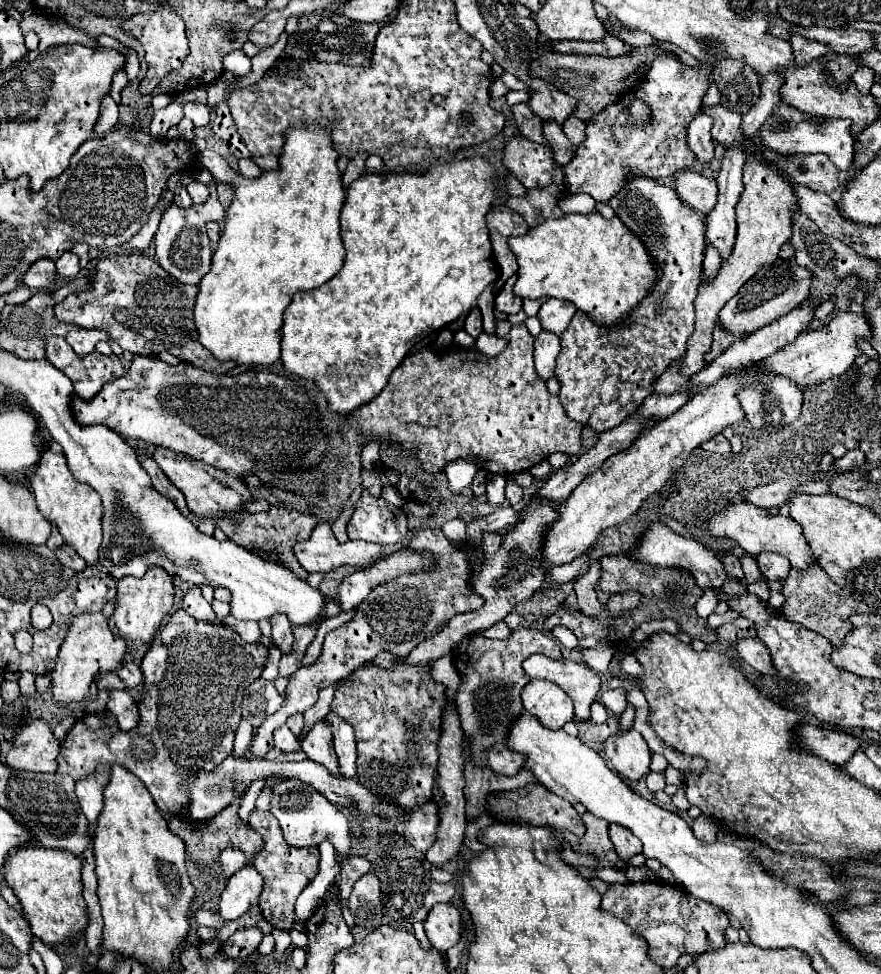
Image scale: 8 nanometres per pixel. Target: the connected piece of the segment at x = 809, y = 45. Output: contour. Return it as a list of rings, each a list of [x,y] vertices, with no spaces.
[[[794,34],[790,38],[790,44],[792,44],[792,52],[794,52],[794,64],[796,66],[806,66],[808,62],[816,60],[816,58],[824,58],[830,50],[828,46],[820,44],[820,42],[812,42],[812,40],[806,40],[802,38],[800,34]]]

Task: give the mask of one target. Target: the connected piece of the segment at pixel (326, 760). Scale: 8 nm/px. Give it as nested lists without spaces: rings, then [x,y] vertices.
[[[320,720],[310,734],[302,742],[302,750],[306,752],[308,760],[320,762],[326,770],[332,770],[332,774],[340,776],[338,762],[336,762],[336,752],[332,750],[332,728],[328,722]]]

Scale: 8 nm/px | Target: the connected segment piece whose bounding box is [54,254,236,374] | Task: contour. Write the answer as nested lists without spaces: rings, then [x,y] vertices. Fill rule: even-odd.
[[[144,254],[108,256],[100,258],[96,266],[86,272],[86,276],[90,274],[96,282],[92,282],[88,292],[70,294],[56,304],[54,312],[58,320],[104,330],[116,344],[120,344],[122,350],[132,354],[156,356],[160,352],[170,352],[180,362],[188,362],[216,374],[226,374],[236,366],[236,362],[220,362],[218,358],[212,358],[212,352],[204,350],[196,338],[192,310],[196,304],[198,286],[182,286],[168,272],[164,272],[154,258]]]

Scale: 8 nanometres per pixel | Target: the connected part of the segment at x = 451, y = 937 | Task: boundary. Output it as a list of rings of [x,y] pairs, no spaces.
[[[452,904],[434,906],[428,918],[424,920],[424,928],[430,944],[444,954],[460,940],[460,928],[462,928],[460,922],[462,922],[460,912]]]

